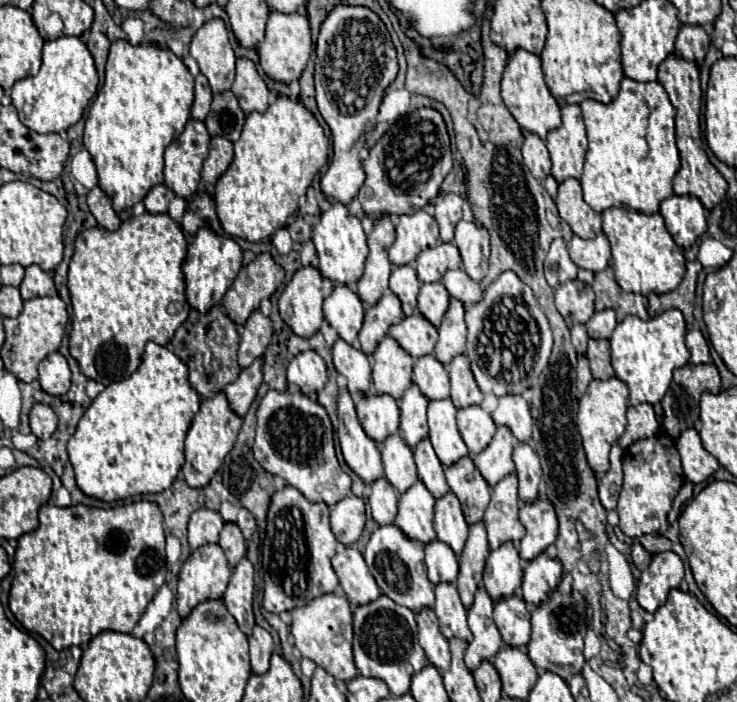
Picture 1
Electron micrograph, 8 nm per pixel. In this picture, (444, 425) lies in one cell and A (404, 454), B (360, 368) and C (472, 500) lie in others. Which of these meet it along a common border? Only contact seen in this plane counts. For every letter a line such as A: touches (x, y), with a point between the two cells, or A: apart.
A: apart
B: apart
C: touches (457, 461)

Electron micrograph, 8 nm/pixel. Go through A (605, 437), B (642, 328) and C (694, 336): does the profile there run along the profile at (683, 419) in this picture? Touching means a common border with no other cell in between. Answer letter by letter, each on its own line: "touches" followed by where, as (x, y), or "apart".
A: apart
B: touches (671, 379)
C: touches (699, 363)

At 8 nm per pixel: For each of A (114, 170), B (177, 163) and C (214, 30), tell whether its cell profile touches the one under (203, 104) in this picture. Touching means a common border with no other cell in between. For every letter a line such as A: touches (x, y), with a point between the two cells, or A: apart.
A: touches (193, 97)
B: touches (195, 119)
C: touches (208, 82)

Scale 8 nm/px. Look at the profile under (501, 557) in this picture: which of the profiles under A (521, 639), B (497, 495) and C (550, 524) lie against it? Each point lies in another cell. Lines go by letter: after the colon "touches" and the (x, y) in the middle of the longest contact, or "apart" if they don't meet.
A: touches (506, 598)
B: touches (503, 543)
C: touches (519, 556)

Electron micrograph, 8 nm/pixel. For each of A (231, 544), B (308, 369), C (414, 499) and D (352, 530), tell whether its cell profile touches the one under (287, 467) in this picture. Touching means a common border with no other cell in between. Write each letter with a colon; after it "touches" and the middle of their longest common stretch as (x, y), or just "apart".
A: apart
B: touches (303, 393)
C: apart
D: touches (340, 499)

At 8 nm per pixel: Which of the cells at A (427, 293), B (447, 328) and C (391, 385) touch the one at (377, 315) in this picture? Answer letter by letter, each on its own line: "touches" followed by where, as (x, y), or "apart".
A: apart
B: apart
C: touches (378, 344)

